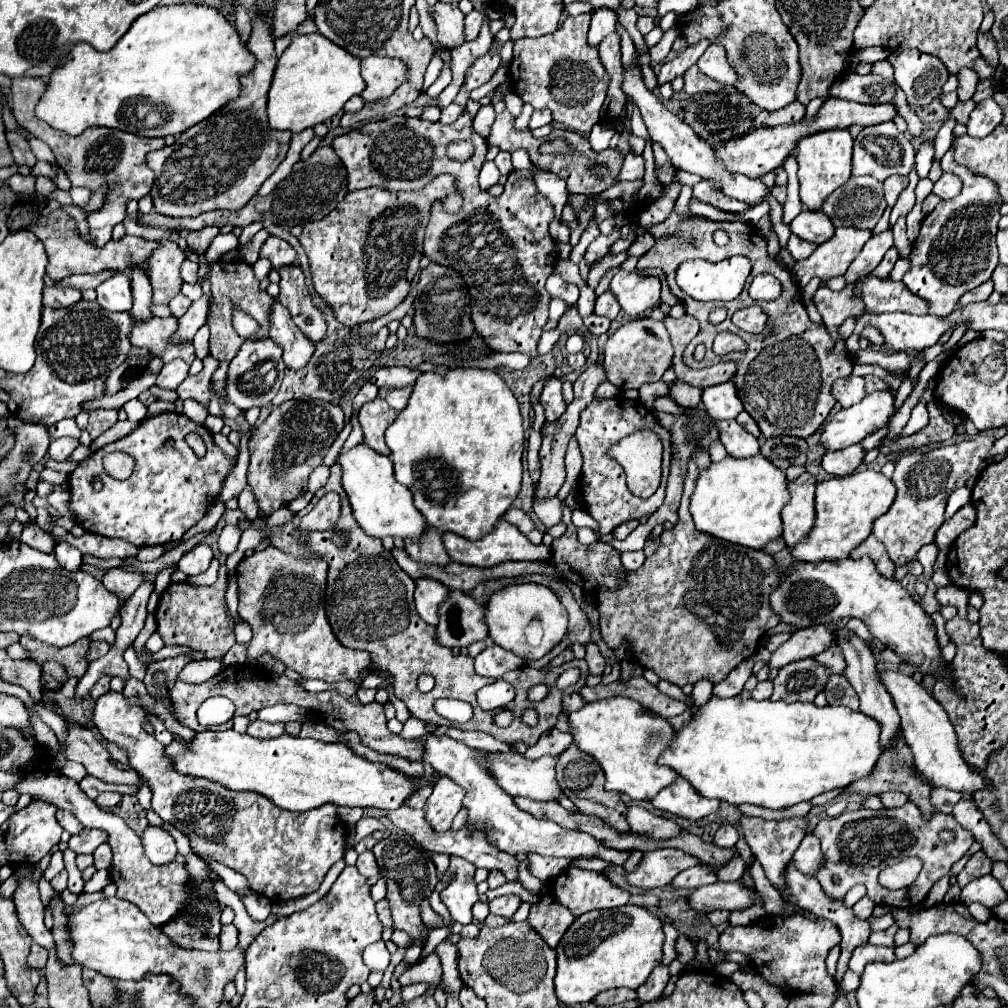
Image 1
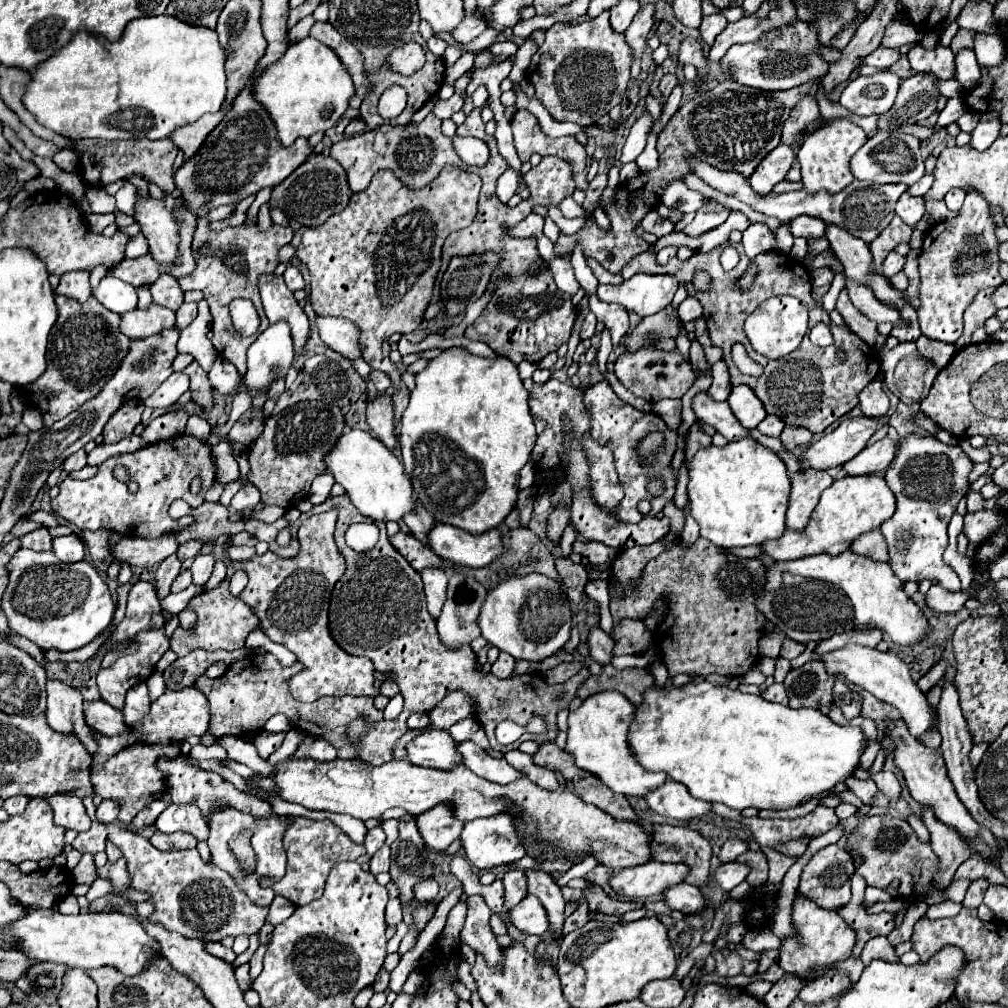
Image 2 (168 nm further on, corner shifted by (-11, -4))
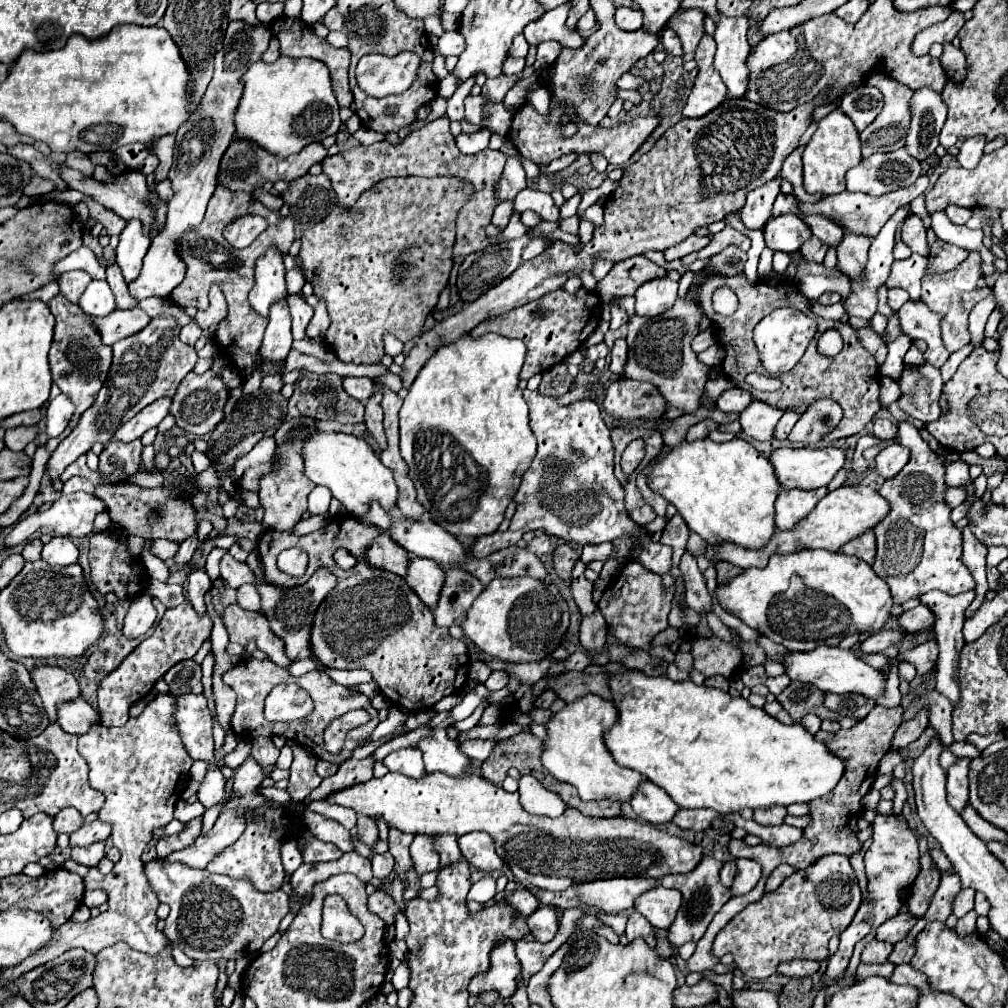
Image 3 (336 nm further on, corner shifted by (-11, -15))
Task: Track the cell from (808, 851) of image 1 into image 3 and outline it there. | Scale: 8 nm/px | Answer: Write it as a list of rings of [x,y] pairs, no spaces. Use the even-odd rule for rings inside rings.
[[[827,855],[809,865],[807,869],[795,871],[791,877],[787,877],[777,891],[765,893],[759,901],[751,903],[745,907],[745,911],[739,911],[723,931],[713,941],[711,955],[713,957],[723,957],[725,953],[733,953],[737,967],[741,973],[749,979],[767,979],[769,975],[775,973],[775,967],[781,961],[791,961],[791,959],[817,959],[823,961],[829,951],[827,943],[831,935],[845,931],[849,923],[853,921],[857,909],[861,905],[861,891],[857,885],[857,875],[845,855]]]

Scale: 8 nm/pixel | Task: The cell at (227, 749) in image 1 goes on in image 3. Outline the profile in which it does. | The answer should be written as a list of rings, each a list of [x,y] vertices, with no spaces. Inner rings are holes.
[[[387,773],[379,779],[333,791],[325,797],[331,805],[349,807],[369,819],[385,819],[389,827],[407,833],[427,835],[465,835],[485,831],[495,839],[499,855],[521,885],[535,885],[547,891],[563,891],[571,885],[583,885],[613,877],[651,877],[661,879],[669,873],[687,873],[703,857],[699,845],[671,837],[657,827],[625,817],[601,819],[585,817],[567,807],[561,817],[551,819],[523,811],[519,793],[509,793],[487,779],[455,779],[443,773],[427,773],[421,779],[409,779],[399,773]],[[603,841],[603,843],[591,843]]]

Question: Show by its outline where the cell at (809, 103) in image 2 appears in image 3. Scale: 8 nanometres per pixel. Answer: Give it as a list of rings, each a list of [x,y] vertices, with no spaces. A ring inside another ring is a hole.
[[[797,147],[791,155],[787,155],[787,159],[783,161],[783,167],[781,167],[781,177],[793,183],[793,195],[799,201],[815,201],[815,199],[821,199],[821,195],[811,195],[811,193],[807,193],[803,189],[801,155],[803,155],[803,147]]]

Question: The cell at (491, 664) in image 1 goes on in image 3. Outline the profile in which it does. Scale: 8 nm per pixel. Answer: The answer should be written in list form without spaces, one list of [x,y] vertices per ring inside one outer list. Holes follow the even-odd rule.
[[[493,671],[485,681],[485,687],[491,691],[497,691],[497,689],[503,689],[507,683],[509,683],[509,675],[505,671]]]

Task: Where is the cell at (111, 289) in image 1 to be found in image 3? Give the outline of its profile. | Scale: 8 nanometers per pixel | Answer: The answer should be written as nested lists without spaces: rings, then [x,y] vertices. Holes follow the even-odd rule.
[[[91,281],[91,285],[87,285],[87,291],[79,299],[79,307],[83,307],[83,311],[95,317],[111,315],[117,309],[117,305],[115,305],[115,297],[109,283]]]

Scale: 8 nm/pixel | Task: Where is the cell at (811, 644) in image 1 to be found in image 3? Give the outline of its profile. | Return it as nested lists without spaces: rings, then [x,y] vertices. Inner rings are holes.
[[[879,631],[867,639],[863,639],[859,643],[859,651],[861,653],[881,653],[883,649],[895,645],[899,641],[899,633],[897,631]]]

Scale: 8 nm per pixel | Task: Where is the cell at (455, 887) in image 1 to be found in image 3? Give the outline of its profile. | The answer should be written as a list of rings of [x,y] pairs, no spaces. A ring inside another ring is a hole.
[[[511,939],[497,943],[489,955],[489,969],[475,975],[469,981],[469,993],[479,995],[483,991],[499,991],[501,997],[511,997],[515,991],[515,977],[519,973],[519,959],[515,955],[515,945]]]

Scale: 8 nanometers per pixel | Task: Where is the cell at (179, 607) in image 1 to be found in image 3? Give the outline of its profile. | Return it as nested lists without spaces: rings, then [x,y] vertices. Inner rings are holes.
[[[227,605],[223,609],[223,623],[231,641],[241,643],[243,647],[249,641],[255,641],[257,649],[267,653],[273,663],[281,667],[287,667],[291,663],[285,657],[283,641],[277,639],[277,635],[271,635],[271,629],[267,627],[267,619],[261,613],[243,611],[237,605]]]

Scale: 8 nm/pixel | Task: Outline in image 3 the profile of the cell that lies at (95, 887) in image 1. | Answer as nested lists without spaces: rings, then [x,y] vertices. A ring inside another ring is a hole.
[[[85,891],[85,897],[83,897],[83,903],[93,909],[93,907],[99,907],[107,901],[107,895],[103,895],[103,891]]]

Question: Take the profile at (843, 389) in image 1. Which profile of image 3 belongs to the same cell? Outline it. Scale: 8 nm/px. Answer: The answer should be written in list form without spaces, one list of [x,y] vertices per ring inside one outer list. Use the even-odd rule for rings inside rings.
[[[873,419],[873,435],[879,439],[891,439],[897,437],[897,427],[889,419]]]

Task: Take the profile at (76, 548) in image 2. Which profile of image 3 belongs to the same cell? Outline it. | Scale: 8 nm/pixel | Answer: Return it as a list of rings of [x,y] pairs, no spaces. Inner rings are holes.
[[[53,537],[45,547],[41,555],[47,563],[67,567],[79,561],[79,549],[77,545],[67,537]]]

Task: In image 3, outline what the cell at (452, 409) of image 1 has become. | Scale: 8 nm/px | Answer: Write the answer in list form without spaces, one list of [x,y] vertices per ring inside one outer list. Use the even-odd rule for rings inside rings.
[[[463,335],[455,343],[441,347],[425,363],[399,411],[401,457],[409,465],[409,475],[417,487],[417,501],[431,513],[435,523],[457,537],[483,537],[497,531],[523,471],[527,471],[535,457],[537,443],[529,429],[527,401],[517,387],[523,359],[525,343],[519,339],[503,335],[471,339]]]

